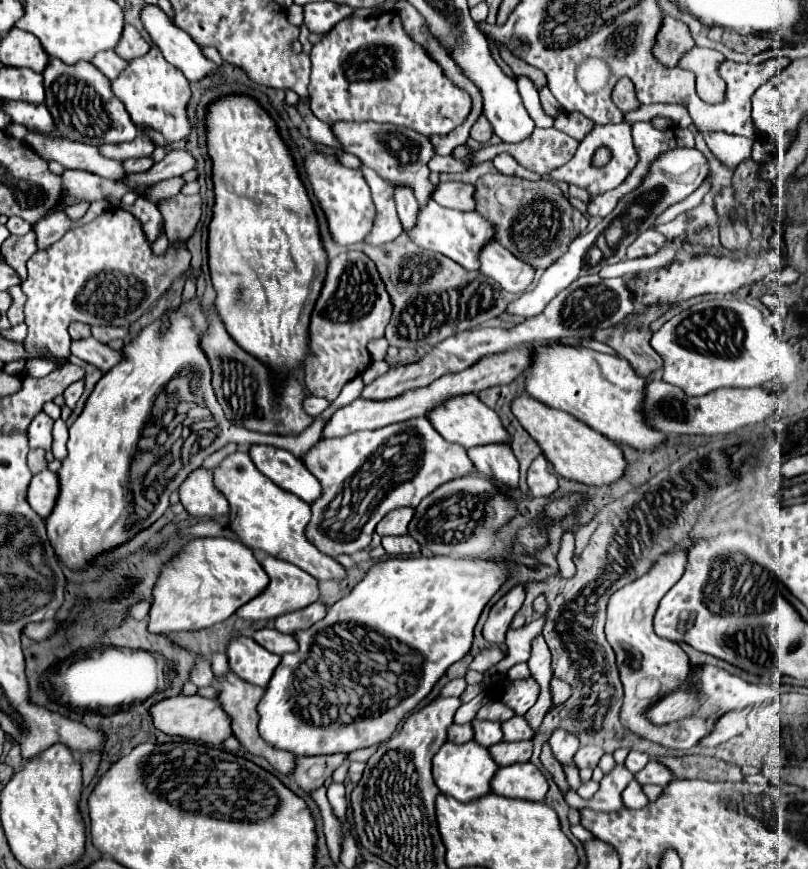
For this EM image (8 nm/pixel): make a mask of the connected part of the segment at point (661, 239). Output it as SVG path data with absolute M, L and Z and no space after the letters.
M648 229L646 233L642 233L642 235L628 247L628 259L638 259L638 257L654 255L656 251L662 249L664 243L666 243L666 237L664 237L662 233L658 233L656 229Z

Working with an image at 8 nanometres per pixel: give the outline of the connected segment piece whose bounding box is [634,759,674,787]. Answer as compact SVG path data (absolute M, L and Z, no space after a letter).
M650 759L650 761L648 761L648 765L646 765L642 771L638 771L638 773L634 775L634 779L636 779L640 785L654 783L654 785L664 787L664 785L666 785L666 781L670 783L670 781L674 779L674 775L672 775L672 773L670 773L670 769L666 769L662 763L658 763L656 759Z

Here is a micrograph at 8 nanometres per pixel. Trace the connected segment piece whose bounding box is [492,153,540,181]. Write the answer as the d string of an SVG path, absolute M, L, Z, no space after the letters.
M500 153L492 163L502 175L516 175L516 177L522 177L522 179L528 179L528 181L532 181L532 179L538 181L540 179L536 173L518 165L518 161L514 161L514 157L510 153Z

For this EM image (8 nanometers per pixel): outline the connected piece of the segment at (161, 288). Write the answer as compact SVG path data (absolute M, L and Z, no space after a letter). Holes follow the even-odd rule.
M110 209L96 217L92 223L70 229L60 241L44 251L36 251L28 261L28 281L22 283L22 291L28 297L24 313L28 325L26 349L28 351L48 351L56 357L70 355L70 335L68 325L80 321L86 325L114 325L126 327L140 319L170 287L170 279L180 277L190 269L190 253L186 247L170 247L164 257L154 257L150 243L146 241L140 221L126 211ZM160 275L166 275L168 281L156 283Z

